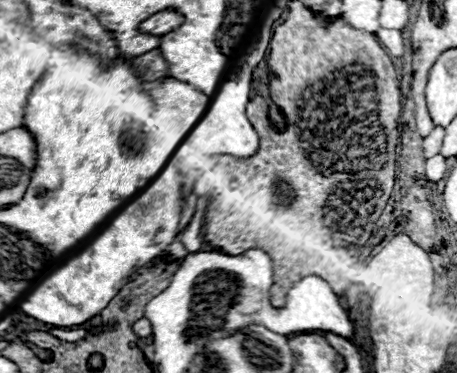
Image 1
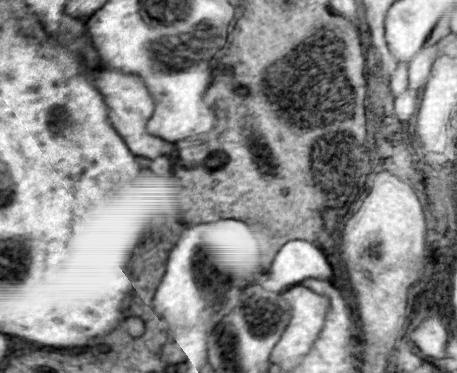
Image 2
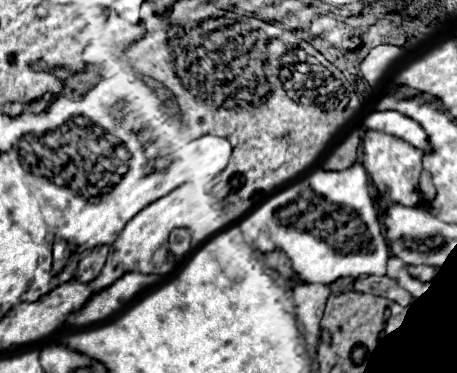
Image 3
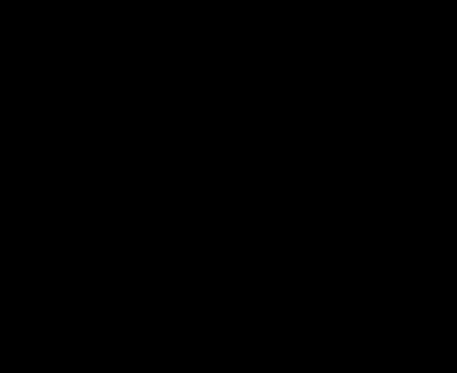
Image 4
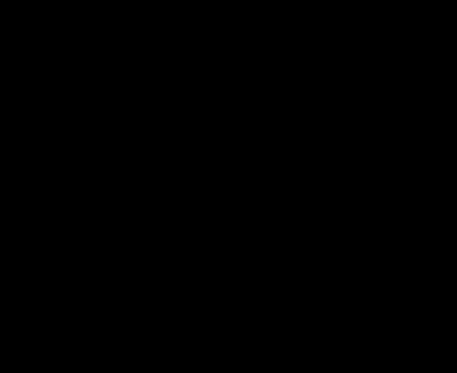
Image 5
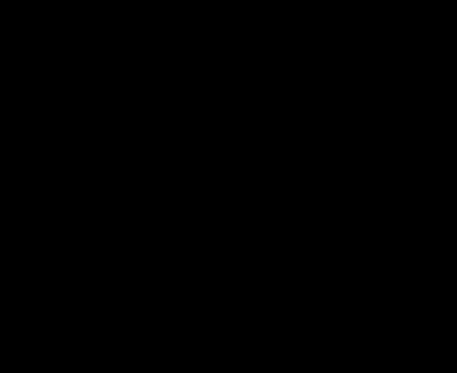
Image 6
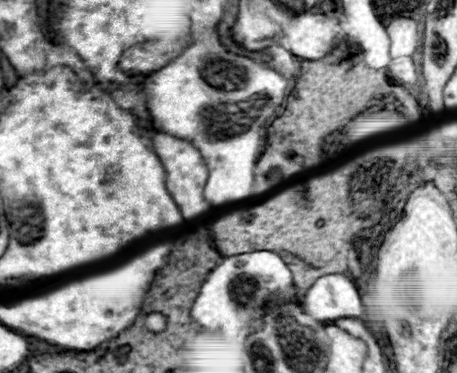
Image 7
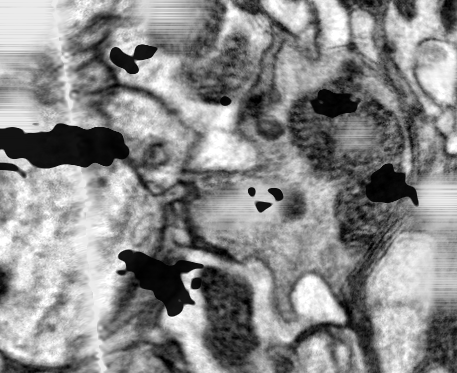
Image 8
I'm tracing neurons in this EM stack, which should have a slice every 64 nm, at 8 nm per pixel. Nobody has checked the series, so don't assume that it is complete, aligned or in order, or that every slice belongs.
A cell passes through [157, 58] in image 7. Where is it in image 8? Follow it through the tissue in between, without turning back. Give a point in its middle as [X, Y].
[90, 39]

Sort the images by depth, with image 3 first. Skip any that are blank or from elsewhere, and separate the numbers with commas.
3, 8, 1, 2, 7

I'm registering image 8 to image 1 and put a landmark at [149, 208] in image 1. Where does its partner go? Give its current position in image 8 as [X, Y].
[130, 213]

